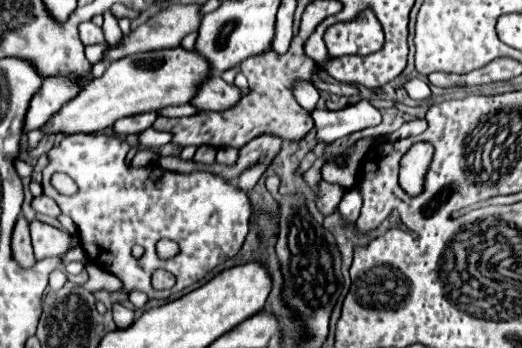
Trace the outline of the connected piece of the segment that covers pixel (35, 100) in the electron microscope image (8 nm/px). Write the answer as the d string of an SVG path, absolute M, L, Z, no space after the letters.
M64 77L44 79L40 91L30 101L22 131L28 133L32 129L40 129L52 117L52 113L56 113L66 101L78 95L78 89L80 85L74 79L64 79Z

